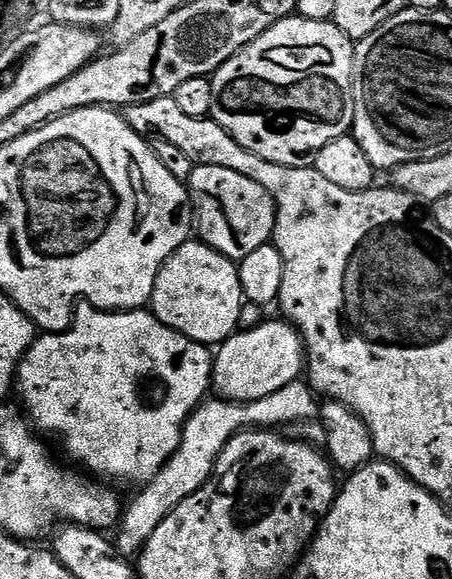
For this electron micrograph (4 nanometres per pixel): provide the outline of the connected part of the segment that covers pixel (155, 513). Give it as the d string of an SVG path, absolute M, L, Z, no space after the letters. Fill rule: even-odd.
M302 379L289 382L289 386L281 386L281 390L277 390L277 394L269 394L269 398L257 398L253 402L245 402L244 404L222 398L204 399L203 403L192 412L191 418L183 425L181 442L175 453L168 458L165 466L152 480L148 480L138 489L139 497L132 502L131 509L128 512L126 509L122 513L117 531L114 533L114 535L116 534L115 540L113 536L114 547L115 544L119 547L117 549L118 555L123 558L138 557L149 542L149 538L153 538L153 530L157 530L157 526L161 526L161 522L165 522L165 518L169 518L169 514L173 514L173 510L177 510L177 506L181 506L181 502L185 502L185 498L197 494L207 485L207 479L213 474L221 450L225 450L225 446L238 432L275 430L280 427L278 424L295 424L298 420L312 419L314 421L318 417L320 407L321 404L317 399L315 389L311 387L310 383L304 382Z

